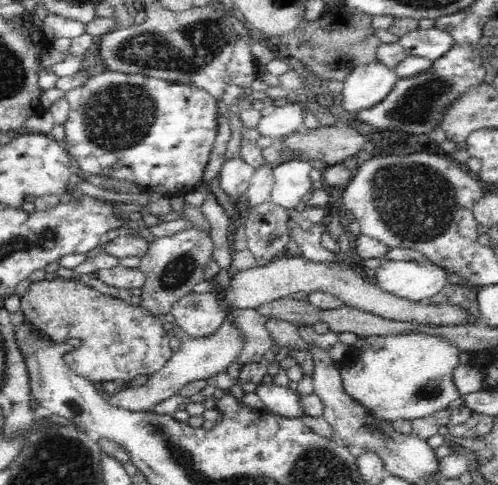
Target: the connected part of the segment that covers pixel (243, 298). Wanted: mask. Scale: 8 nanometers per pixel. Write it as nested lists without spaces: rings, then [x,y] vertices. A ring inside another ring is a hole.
[[[280,256],[278,260],[270,262],[268,266],[256,266],[256,268],[246,268],[240,270],[232,276],[230,288],[222,290],[222,298],[226,308],[226,320],[222,328],[212,334],[210,338],[186,338],[172,354],[172,358],[166,362],[166,366],[150,376],[150,380],[138,388],[122,388],[114,396],[108,396],[108,406],[118,408],[118,410],[130,410],[130,412],[146,412],[154,410],[154,406],[162,404],[164,400],[172,398],[174,394],[180,394],[180,390],[186,384],[192,384],[196,380],[208,380],[216,376],[218,372],[224,372],[232,362],[236,362],[242,346],[244,346],[244,334],[234,328],[230,314],[232,310],[240,308],[252,308],[256,310],[258,306],[280,300],[280,298],[290,298],[296,292],[326,292],[332,296],[338,296],[346,306],[358,308],[362,312],[370,312],[376,316],[382,316],[386,320],[396,320],[396,322],[414,322],[414,324],[428,324],[428,326],[472,326],[472,314],[464,308],[458,308],[454,304],[428,304],[428,302],[412,302],[406,298],[398,298],[394,294],[388,294],[382,290],[378,284],[368,282],[362,278],[358,272],[350,270],[348,264],[332,264],[332,262],[312,262],[306,260],[304,256],[300,258],[286,258]]]

